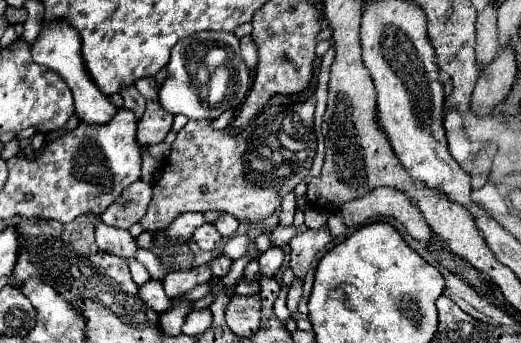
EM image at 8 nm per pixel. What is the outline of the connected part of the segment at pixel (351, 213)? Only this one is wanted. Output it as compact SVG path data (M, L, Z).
M376 188L364 198L348 202L340 212L346 226L362 224L374 216L392 216L404 224L412 238L422 242L432 240L432 228L428 226L424 214L416 210L416 204L406 194L394 188Z

